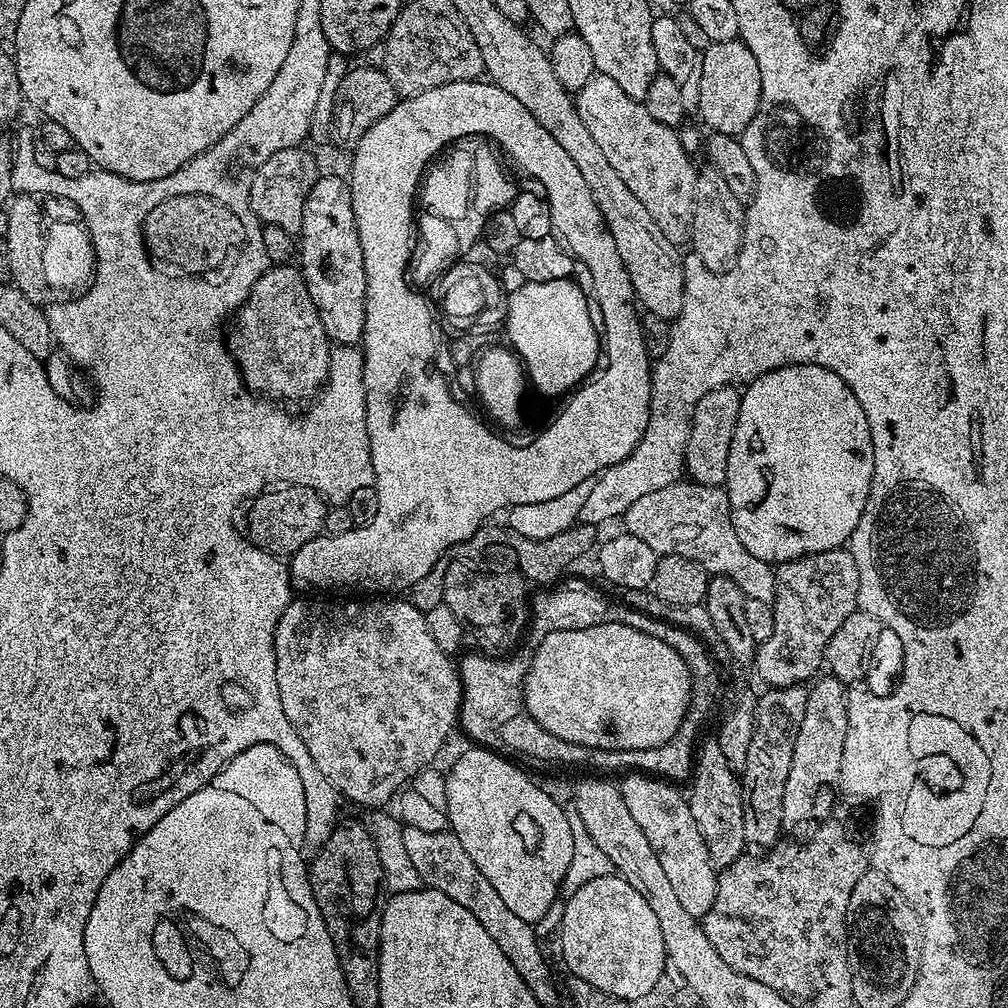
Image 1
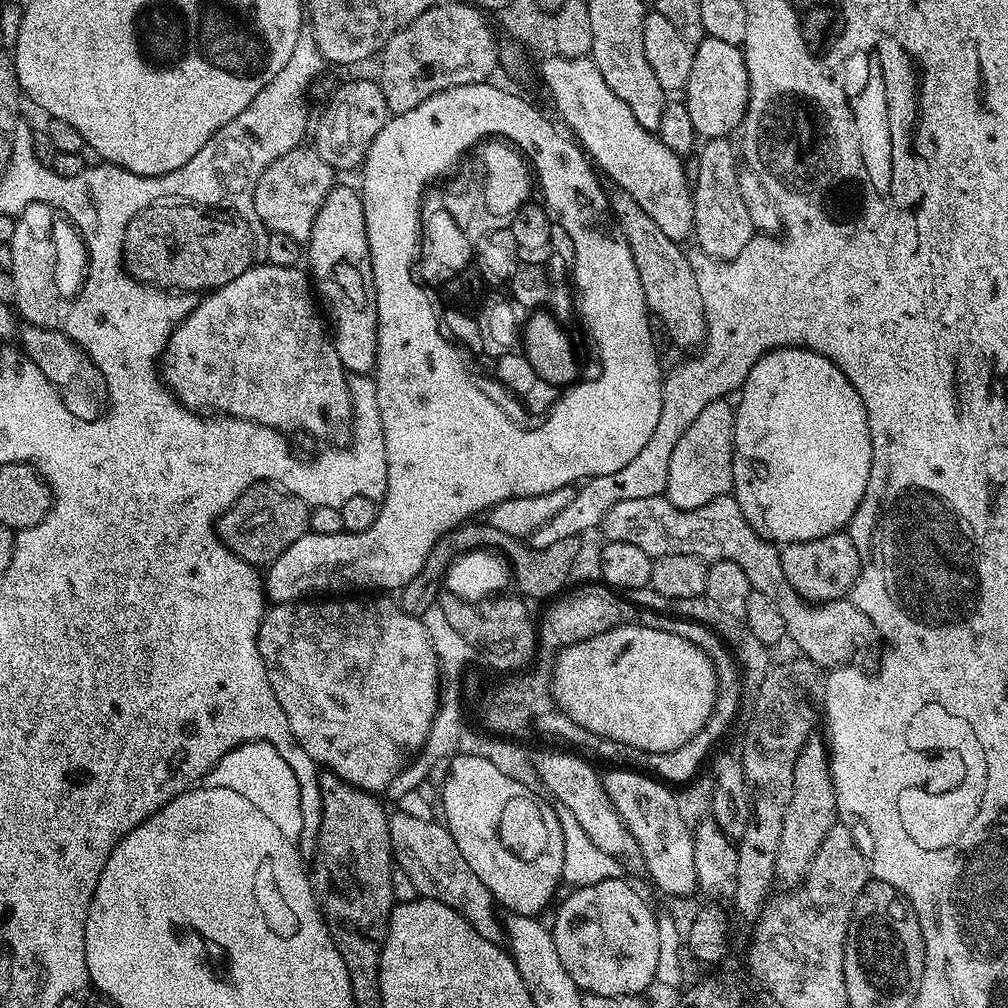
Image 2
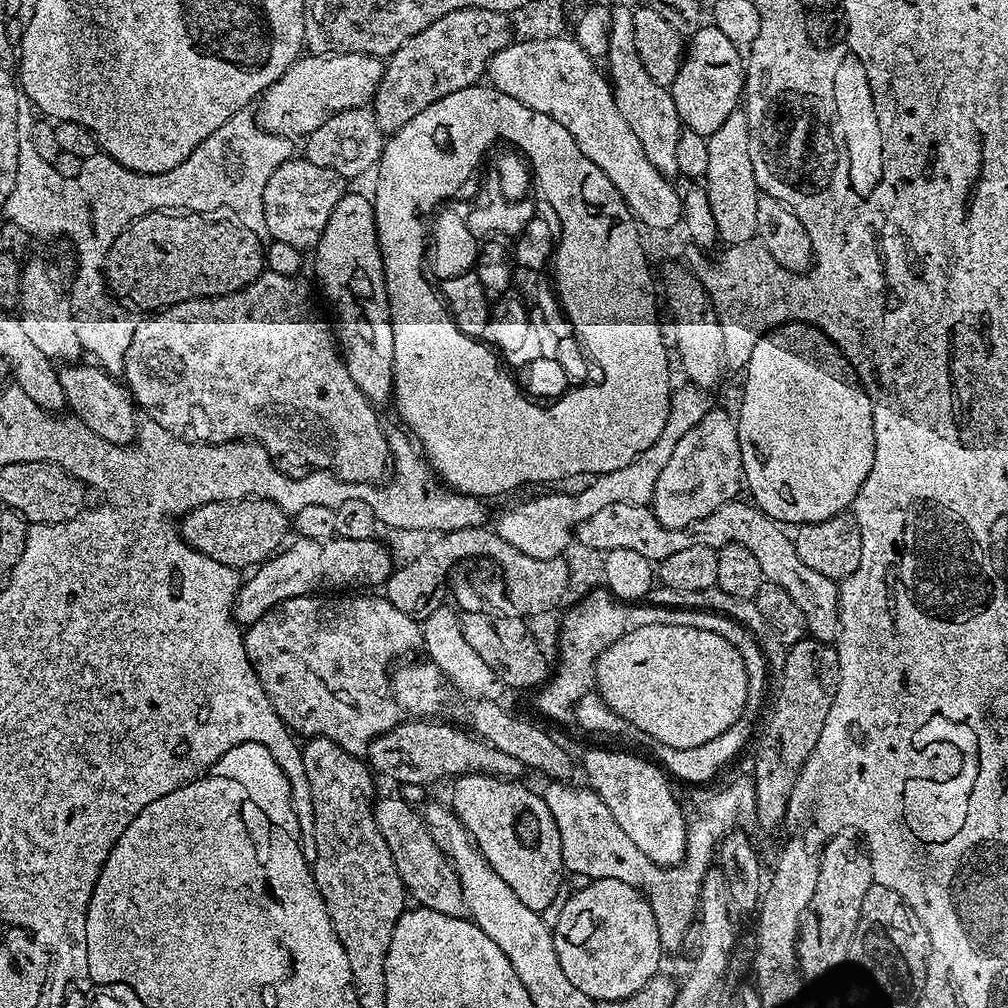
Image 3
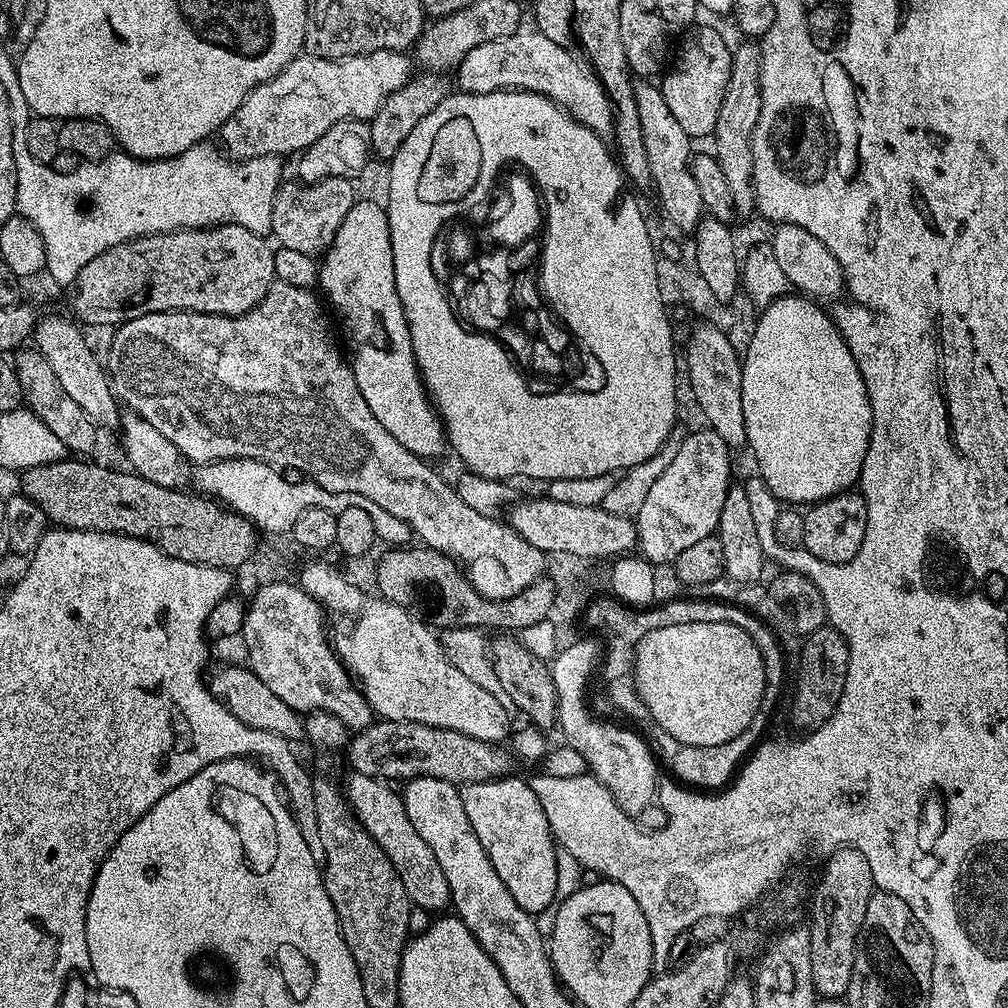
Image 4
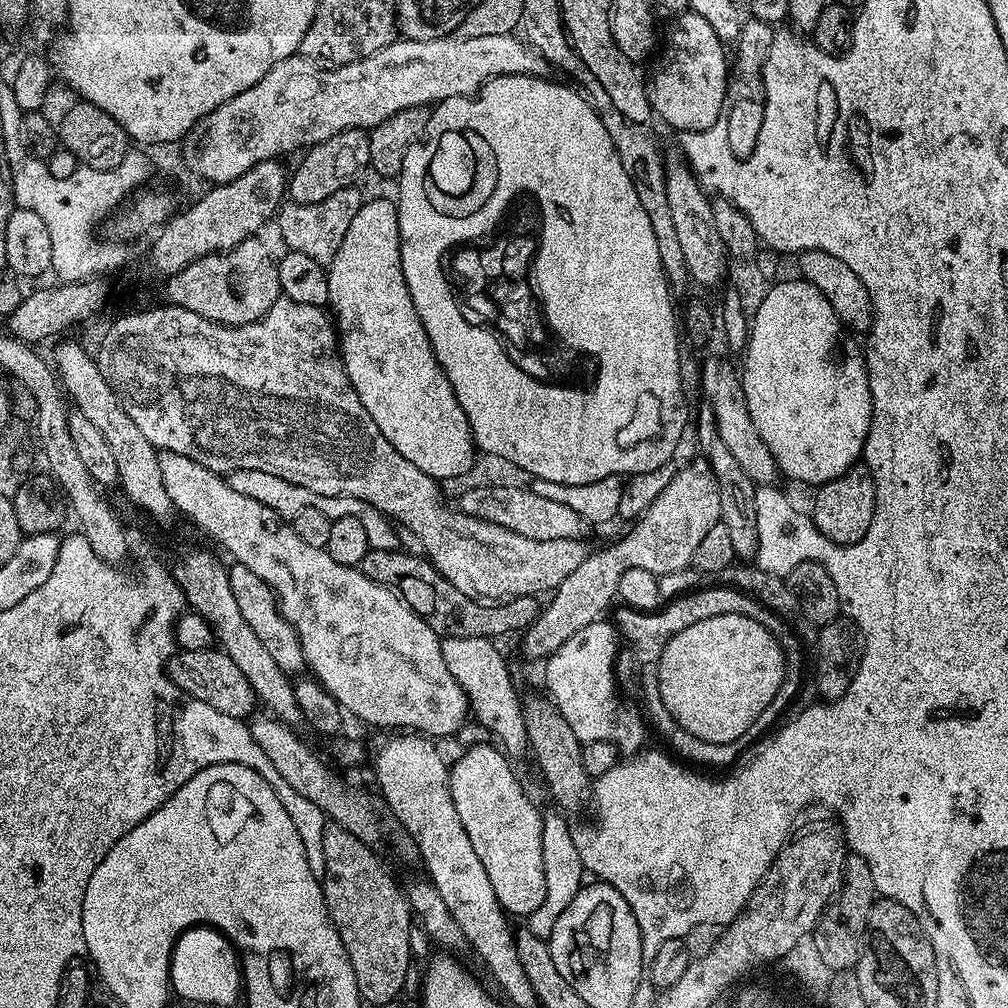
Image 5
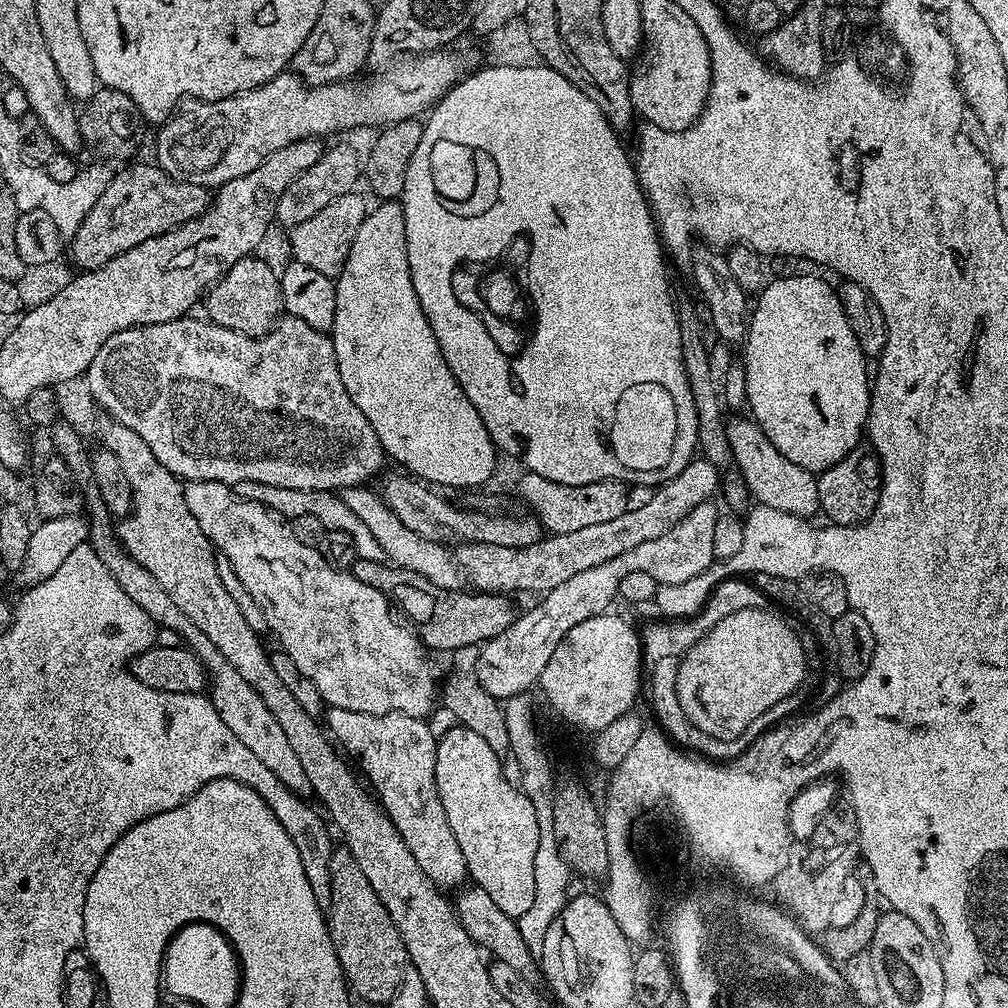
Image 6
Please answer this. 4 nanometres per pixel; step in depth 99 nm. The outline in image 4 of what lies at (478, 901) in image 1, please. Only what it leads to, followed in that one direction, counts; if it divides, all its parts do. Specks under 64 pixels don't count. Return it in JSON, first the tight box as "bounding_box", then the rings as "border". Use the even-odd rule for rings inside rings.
{"bounding_box":[347,772,452,914],"border":[[[352,772],[349,777],[347,803],[370,838],[374,838],[374,842],[382,846],[386,858],[390,858],[409,900],[417,909],[425,908],[428,912],[436,912],[432,914],[443,913],[452,903],[452,891],[450,886],[446,886],[446,874],[442,874],[442,866],[438,866],[434,850],[422,842],[418,830],[414,830],[410,823],[403,795],[397,789],[395,792],[391,783],[375,780],[366,774]]]}

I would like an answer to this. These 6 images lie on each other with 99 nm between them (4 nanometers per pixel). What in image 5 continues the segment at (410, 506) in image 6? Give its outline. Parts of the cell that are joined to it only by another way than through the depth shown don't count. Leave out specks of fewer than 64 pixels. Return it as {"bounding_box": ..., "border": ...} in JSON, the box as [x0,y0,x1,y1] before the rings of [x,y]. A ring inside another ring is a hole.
{"bounding_box":[459,484,590,540],"border":[[[480,484],[477,488],[468,488],[460,496],[459,511],[470,514],[479,520],[494,522],[494,526],[506,526],[506,530],[514,530],[514,534],[522,534],[522,538],[535,540],[553,540],[564,538],[566,540],[579,540],[587,537],[590,524],[575,513],[574,510],[564,506],[561,502],[554,502],[547,498],[539,497],[532,492],[531,487],[519,488],[516,484]]]}

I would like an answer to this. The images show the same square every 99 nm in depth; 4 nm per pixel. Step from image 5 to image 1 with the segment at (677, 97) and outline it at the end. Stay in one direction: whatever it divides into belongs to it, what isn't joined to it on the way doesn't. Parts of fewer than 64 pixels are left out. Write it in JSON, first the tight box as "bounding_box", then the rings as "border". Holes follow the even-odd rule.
{"bounding_box":[695,38,762,136],"border":[[[737,38],[717,44],[709,43],[699,57],[698,79],[695,84],[696,108],[704,119],[703,127],[727,136],[743,136],[746,126],[750,126],[758,110],[762,90],[758,62],[743,40]]]}

